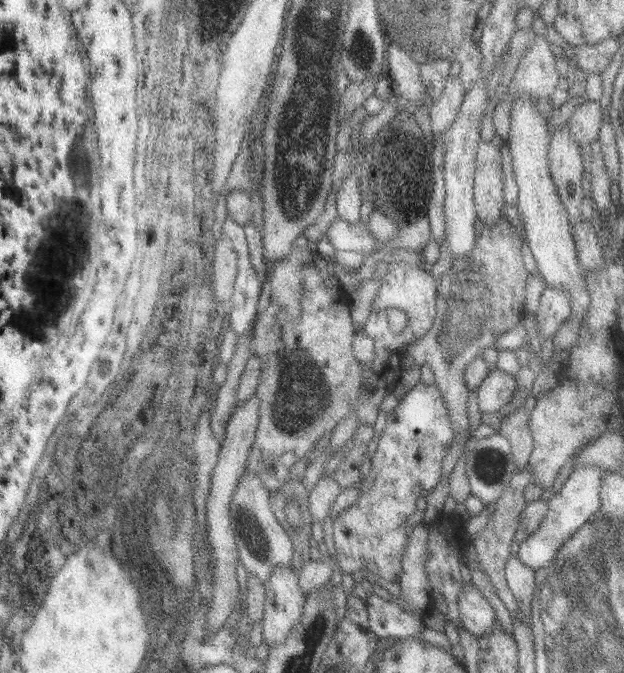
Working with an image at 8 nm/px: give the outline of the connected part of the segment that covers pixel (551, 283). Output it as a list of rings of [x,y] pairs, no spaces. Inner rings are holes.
[[[515,97],[511,101],[510,123],[508,137],[510,167],[513,181],[517,186],[517,198],[514,202],[525,231],[525,240],[537,267],[537,274],[545,280],[546,286],[567,291],[571,318],[582,318],[589,305],[589,294],[585,286],[586,270],[576,258],[576,252],[571,237],[571,226],[567,211],[557,197],[555,185],[549,170],[547,148],[550,135],[547,135],[547,121],[533,107],[535,100]]]

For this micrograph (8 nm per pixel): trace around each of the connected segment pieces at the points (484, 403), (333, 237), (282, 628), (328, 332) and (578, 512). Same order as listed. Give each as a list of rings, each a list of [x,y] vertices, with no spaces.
[[[498,369],[489,371],[476,389],[479,412],[489,415],[503,409],[511,401],[516,386],[514,378],[509,374]]]
[[[337,218],[329,224],[324,236],[333,250],[349,250],[359,254],[373,251],[377,255],[377,242],[367,231],[365,221],[360,218],[357,223],[349,223]]]
[[[275,567],[263,583],[265,602],[261,618],[261,635],[267,648],[283,639],[301,619],[301,605],[307,594],[301,592],[295,570]]]
[[[307,259],[301,267],[301,274],[303,285],[299,297],[299,311],[295,318],[288,318],[286,312],[277,310],[273,301],[268,299],[263,302],[252,325],[251,352],[260,359],[261,375],[255,388],[255,396],[259,400],[258,422],[246,458],[245,472],[257,476],[268,492],[277,491],[284,484],[291,466],[301,460],[304,453],[317,450],[326,442],[337,423],[343,421],[348,414],[352,402],[355,402],[357,409],[357,426],[354,429],[353,441],[346,444],[347,450],[335,476],[341,490],[359,482],[359,466],[364,458],[367,442],[372,438],[374,421],[378,414],[377,405],[388,393],[387,384],[395,380],[393,370],[383,372],[383,380],[379,380],[379,376],[374,375],[375,369],[362,370],[354,360],[352,341],[355,331],[345,291],[323,281],[323,277],[319,276],[319,269],[311,259]]]
[[[581,465],[575,467],[573,472],[569,474],[569,478],[563,482],[559,492],[547,493],[547,512],[543,516],[543,520],[539,522],[537,530],[533,530],[531,534],[516,543],[515,556],[519,562],[531,568],[531,570],[539,570],[551,564],[551,559],[555,557],[555,551],[559,549],[559,545],[571,537],[585,521],[593,518],[599,510],[599,484],[602,477],[606,474],[605,470],[598,468],[597,465]]]

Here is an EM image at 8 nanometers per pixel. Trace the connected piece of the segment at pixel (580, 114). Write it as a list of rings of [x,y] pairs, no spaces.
[[[587,100],[575,107],[573,113],[567,117],[567,129],[577,145],[583,147],[598,141],[597,133],[601,126],[601,115],[597,101]]]

